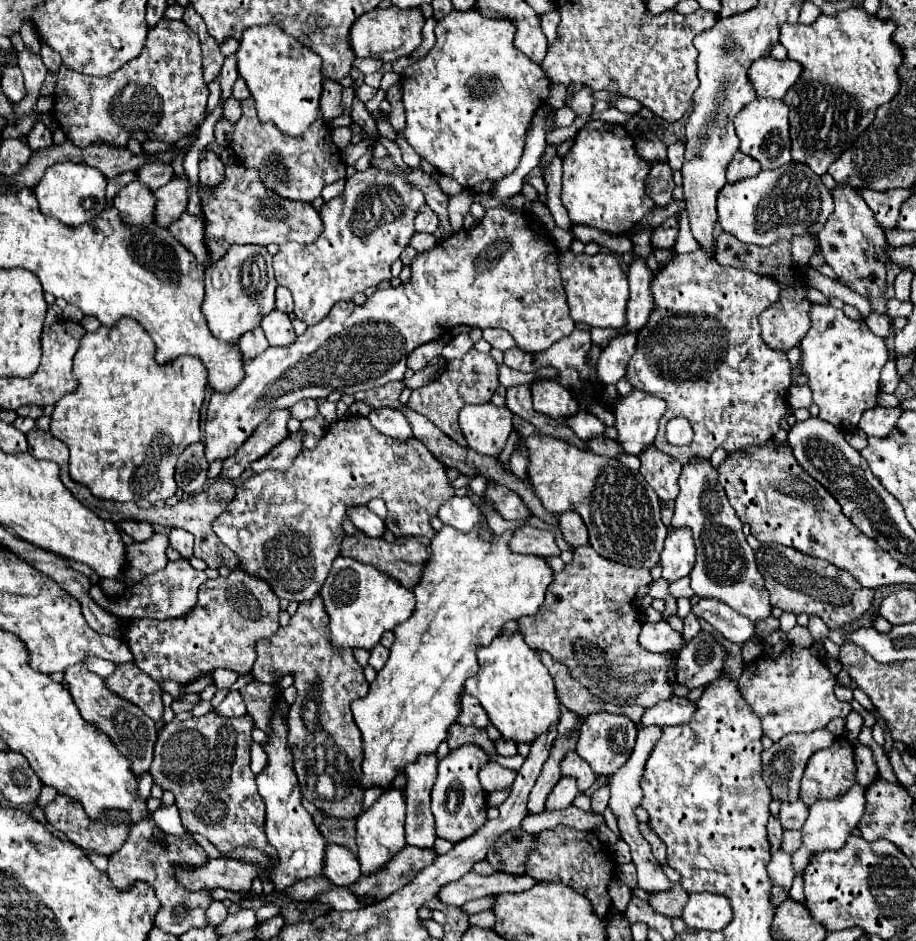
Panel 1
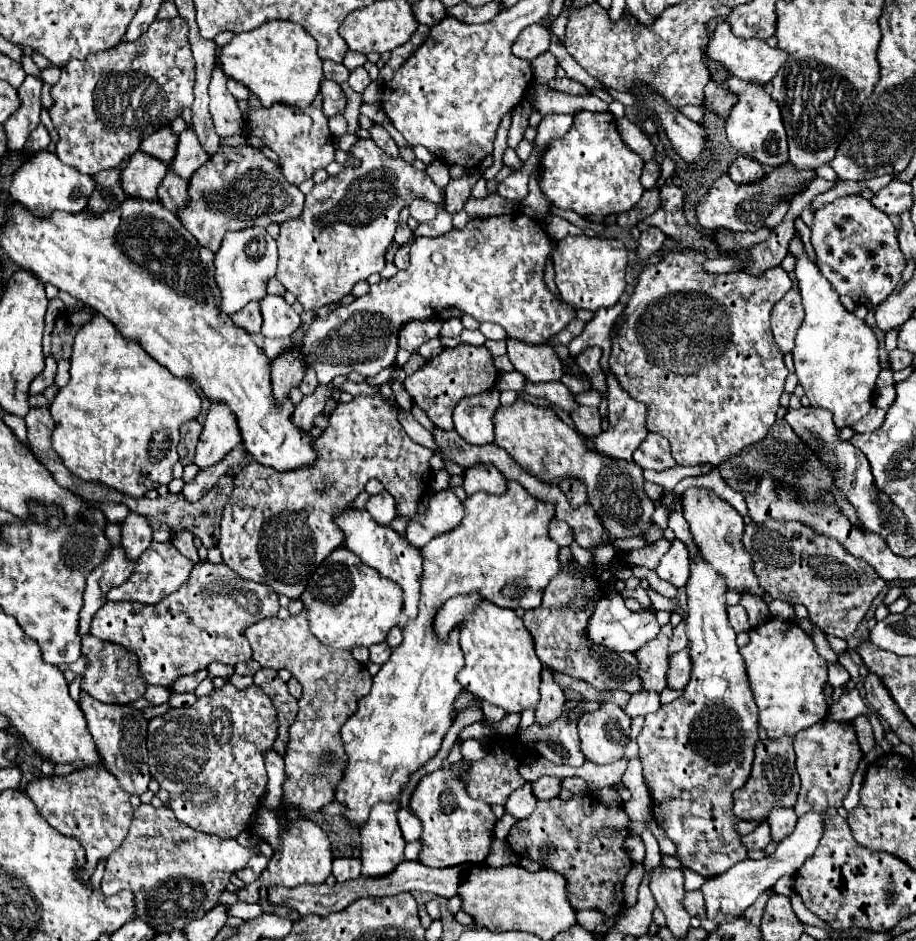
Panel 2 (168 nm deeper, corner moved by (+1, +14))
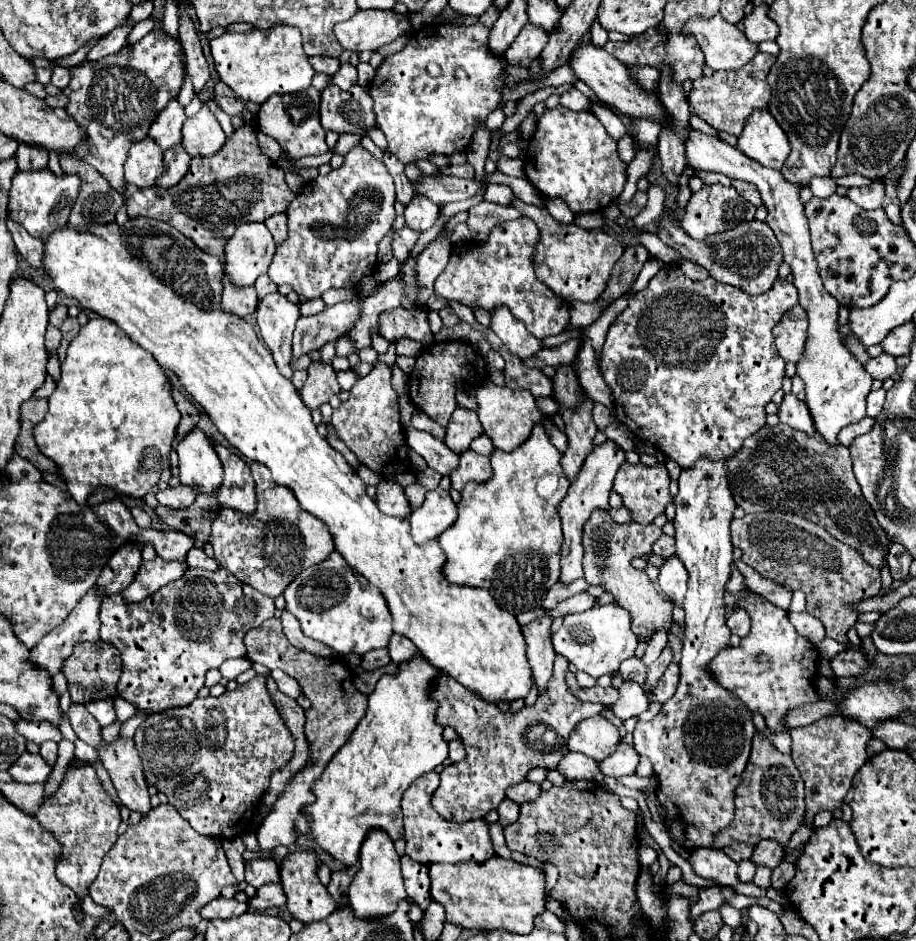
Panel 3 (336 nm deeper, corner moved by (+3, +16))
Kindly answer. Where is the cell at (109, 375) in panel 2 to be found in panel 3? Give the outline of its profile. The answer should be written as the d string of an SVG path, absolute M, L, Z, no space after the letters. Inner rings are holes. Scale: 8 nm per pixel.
M107 318L89 320L71 340L67 358L61 364L61 380L49 396L49 412L43 422L35 426L35 442L45 456L59 464L73 500L85 504L95 486L111 486L117 488L119 494L143 498L159 484L161 472L171 470L171 442L181 416L167 380L157 360L137 344L131 344L131 340L119 332L119 326Z

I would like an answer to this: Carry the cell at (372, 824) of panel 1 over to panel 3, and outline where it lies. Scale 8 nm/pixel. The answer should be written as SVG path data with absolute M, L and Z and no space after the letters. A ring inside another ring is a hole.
M373 828L363 840L361 852L359 852L359 870L347 890L349 894L349 906L359 918L375 918L385 916L387 912L395 910L395 904L403 898L407 898L403 876L399 868L399 854L393 848L391 836L383 828Z

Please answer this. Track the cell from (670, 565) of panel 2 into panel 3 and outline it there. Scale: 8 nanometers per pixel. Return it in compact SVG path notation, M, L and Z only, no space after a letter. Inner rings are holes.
M677 556L665 558L663 566L659 566L659 578L657 578L661 592L675 604L683 602L685 590L687 590L687 570L683 568L681 560Z

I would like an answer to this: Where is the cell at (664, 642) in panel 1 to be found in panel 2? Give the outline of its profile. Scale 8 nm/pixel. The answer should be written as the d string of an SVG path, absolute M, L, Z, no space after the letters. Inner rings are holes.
M605 594L605 598L601 598L601 602L597 602L593 616L589 618L589 626L585 630L585 636L589 638L589 642L603 646L611 652L635 652L643 644L653 640L659 634L659 630L661 630L661 626L657 624L655 614L651 614L649 610L631 612L623 604L623 598L619 594Z

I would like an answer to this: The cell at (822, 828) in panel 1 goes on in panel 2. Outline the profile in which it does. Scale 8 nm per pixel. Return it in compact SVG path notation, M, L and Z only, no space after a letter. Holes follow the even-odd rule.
M809 812L801 820L797 820L795 832L777 846L773 856L763 858L763 860L743 860L743 862L737 862L725 874L709 878L703 884L703 888L701 888L701 892L705 896L705 902L707 902L707 918L717 922L717 924L729 922L729 920L741 916L757 900L757 896L761 892L765 892L769 886L773 886L781 876L785 876L785 874L795 876L797 870L803 866L803 862L815 852L821 836L823 836L823 830L825 830L823 814Z

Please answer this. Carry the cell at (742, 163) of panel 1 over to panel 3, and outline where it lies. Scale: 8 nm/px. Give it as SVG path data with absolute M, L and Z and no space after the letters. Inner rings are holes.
M731 180L731 184L737 188L737 192L739 192L745 200L749 200L749 202L755 204L755 206L761 206L761 196L759 196L759 190L755 188L755 184L745 182L745 180Z

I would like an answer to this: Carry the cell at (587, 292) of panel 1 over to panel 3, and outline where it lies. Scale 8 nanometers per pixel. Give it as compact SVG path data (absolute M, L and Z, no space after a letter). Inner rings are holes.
M513 198L511 206L539 224L541 238L535 250L535 274L539 276L539 280L567 302L595 302L597 298L601 298L611 278L613 266L623 254L623 246L613 236L601 230L583 230L577 224L559 224L549 216L547 210L525 204L519 198Z

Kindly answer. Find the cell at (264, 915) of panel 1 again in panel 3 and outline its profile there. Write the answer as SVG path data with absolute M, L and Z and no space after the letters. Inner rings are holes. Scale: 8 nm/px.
M215 898L215 900L211 900L211 904L201 908L201 916L207 920L241 916L245 912L247 912L247 904L241 904L237 900L227 900L227 898Z

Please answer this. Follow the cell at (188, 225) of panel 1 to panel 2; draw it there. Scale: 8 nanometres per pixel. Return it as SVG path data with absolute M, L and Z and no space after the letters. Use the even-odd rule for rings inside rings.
M167 170L161 186L159 186L159 200L165 208L177 212L179 208L183 208L189 200L187 196L187 182L183 178L177 178L177 174L173 174L173 170Z

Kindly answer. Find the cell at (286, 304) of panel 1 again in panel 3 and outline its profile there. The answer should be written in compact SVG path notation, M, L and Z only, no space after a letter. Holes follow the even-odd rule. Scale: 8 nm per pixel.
M263 274L263 276L259 276L259 280L255 282L255 290L257 290L259 300L263 300L267 294L277 292L277 284L275 284L275 282L271 282L271 278L269 278L267 274Z

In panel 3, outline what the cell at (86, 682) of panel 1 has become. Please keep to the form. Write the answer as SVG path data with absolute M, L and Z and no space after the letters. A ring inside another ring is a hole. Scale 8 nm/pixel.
M117 736L113 742L103 740L101 748L97 748L97 754L111 776L121 804L129 810L147 814L147 810L151 810L147 792L149 784L141 768L141 758L137 754L135 740L123 736Z

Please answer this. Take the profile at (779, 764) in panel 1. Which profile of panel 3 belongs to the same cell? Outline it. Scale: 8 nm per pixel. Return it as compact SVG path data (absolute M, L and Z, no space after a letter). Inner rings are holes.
M755 734L749 764L733 796L735 818L727 828L723 828L723 832L719 832L713 848L725 848L733 840L757 844L763 838L783 840L783 846L785 846L791 834L801 826L799 820L803 818L803 808L805 808L803 798L805 798L803 780L799 778L799 772L791 756L779 752L765 736Z

